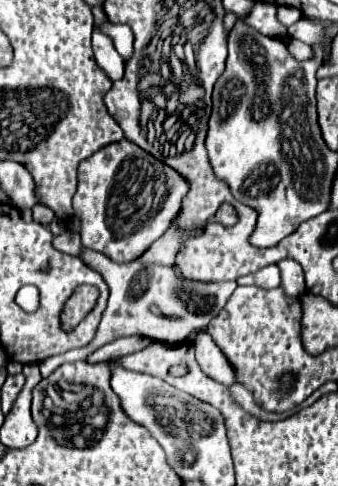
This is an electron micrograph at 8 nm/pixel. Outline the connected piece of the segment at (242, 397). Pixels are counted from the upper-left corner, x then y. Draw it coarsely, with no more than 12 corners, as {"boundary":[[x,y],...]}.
{"boundary":[[239,384],[231,386],[233,398],[261,420],[281,420],[289,412],[271,414],[263,410],[251,392]]}

